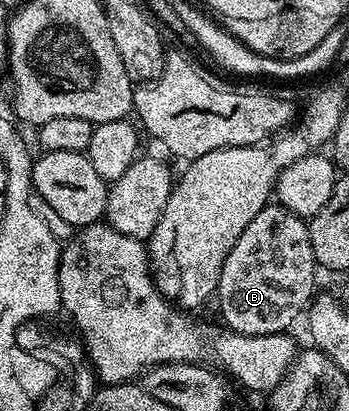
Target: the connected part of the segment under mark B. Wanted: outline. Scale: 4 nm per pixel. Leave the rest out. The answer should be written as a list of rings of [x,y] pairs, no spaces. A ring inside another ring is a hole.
[[[270,203],[247,223],[243,235],[231,247],[231,255],[223,263],[223,271],[219,275],[215,301],[221,304],[220,320],[236,333],[243,335],[271,335],[286,332],[289,324],[297,316],[306,312],[311,298],[314,296],[313,269],[315,262],[311,251],[309,226],[306,218],[295,215],[280,203]]]

